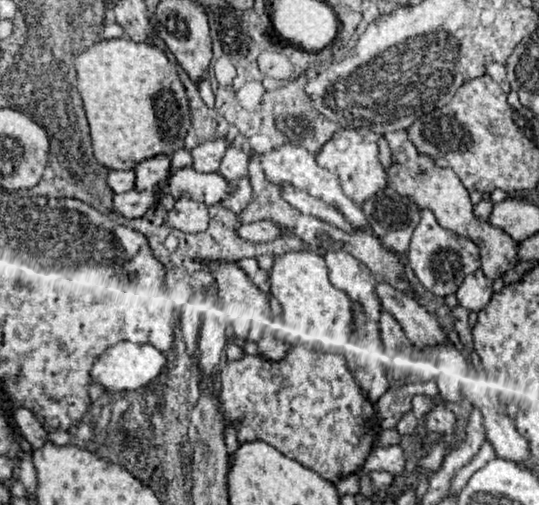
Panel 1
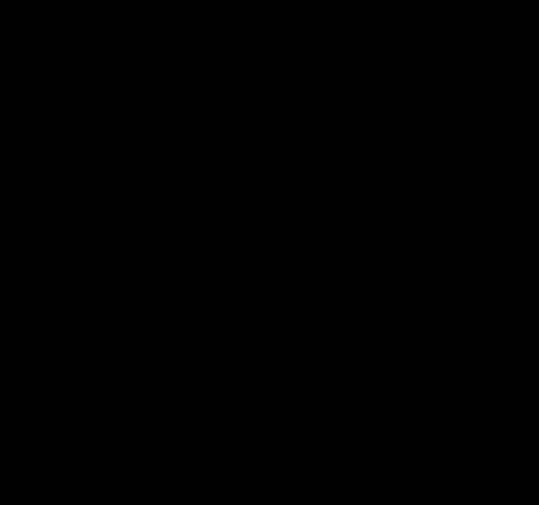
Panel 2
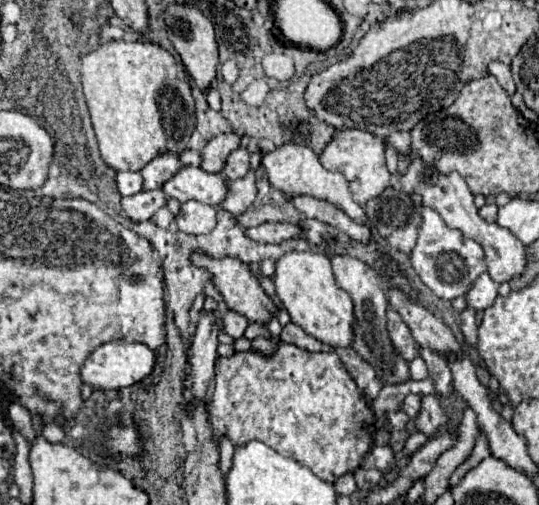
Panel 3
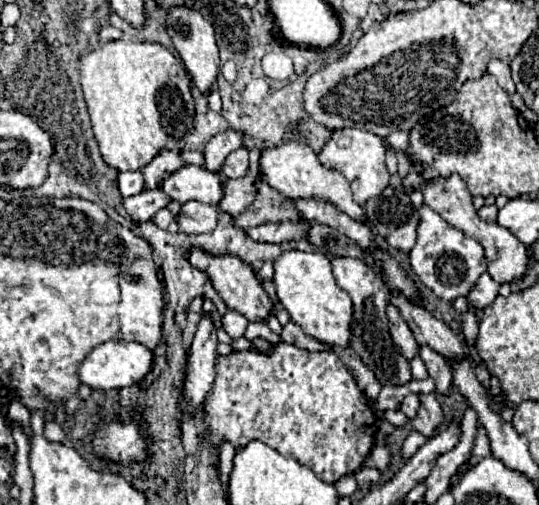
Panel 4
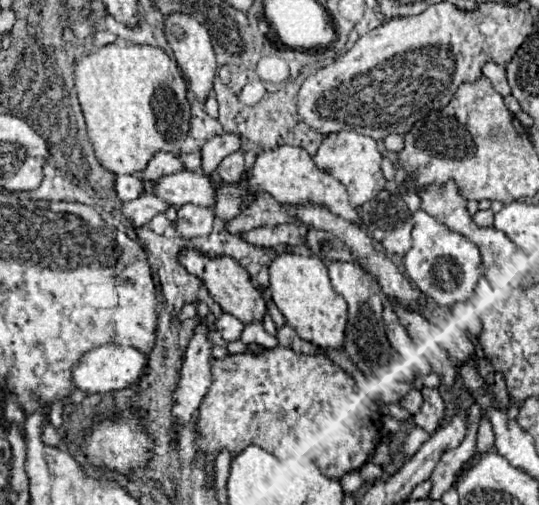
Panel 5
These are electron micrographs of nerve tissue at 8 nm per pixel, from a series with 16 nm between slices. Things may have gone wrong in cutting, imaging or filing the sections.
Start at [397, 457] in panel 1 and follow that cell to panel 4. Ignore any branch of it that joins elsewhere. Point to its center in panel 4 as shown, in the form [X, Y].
[379, 459]

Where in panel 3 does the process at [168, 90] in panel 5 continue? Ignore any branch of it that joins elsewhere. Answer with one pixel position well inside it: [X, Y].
[138, 96]

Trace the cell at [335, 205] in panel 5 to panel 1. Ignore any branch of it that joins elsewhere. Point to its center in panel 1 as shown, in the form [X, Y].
[290, 165]

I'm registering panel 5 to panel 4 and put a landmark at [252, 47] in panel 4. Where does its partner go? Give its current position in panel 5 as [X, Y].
[248, 51]

